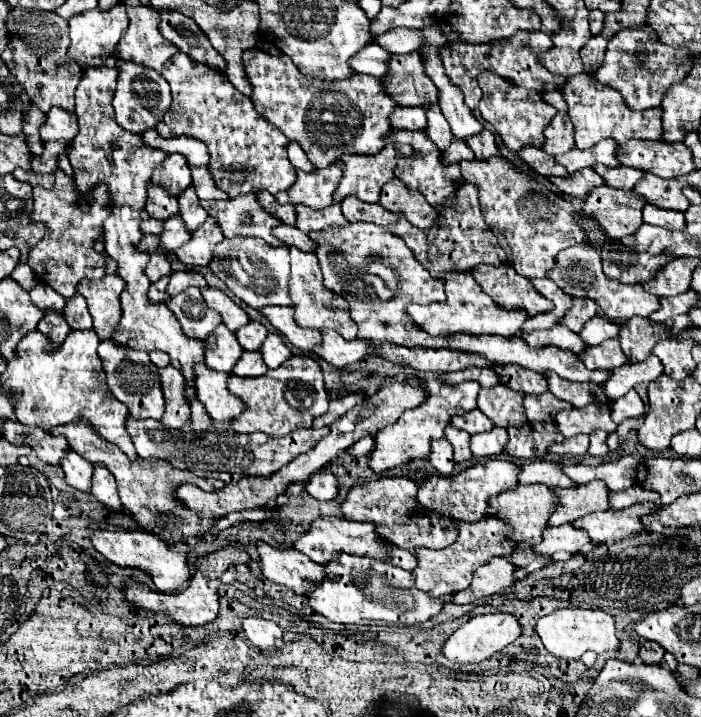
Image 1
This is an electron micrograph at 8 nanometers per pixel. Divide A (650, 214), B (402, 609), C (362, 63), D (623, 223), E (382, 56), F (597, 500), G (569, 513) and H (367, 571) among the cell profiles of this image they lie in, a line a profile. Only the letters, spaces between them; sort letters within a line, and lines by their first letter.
A
B H
C E
D
F G

